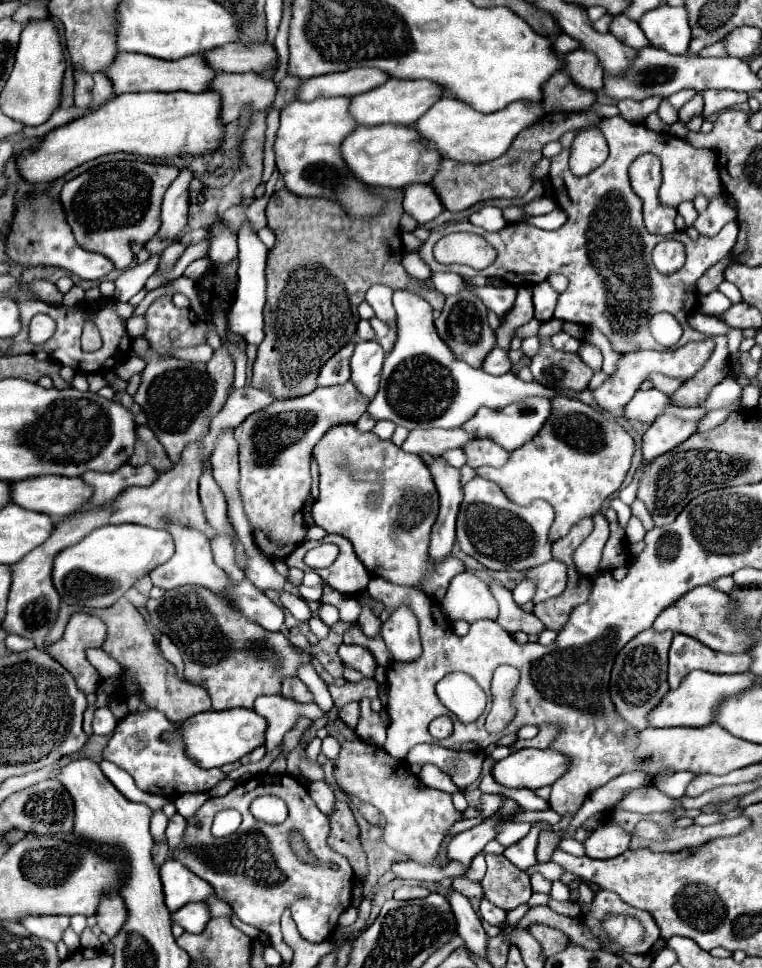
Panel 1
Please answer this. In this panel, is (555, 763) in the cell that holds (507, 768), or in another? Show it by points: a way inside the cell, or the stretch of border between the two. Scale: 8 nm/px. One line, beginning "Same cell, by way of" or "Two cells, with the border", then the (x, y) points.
Same cell, by way of (531, 769)

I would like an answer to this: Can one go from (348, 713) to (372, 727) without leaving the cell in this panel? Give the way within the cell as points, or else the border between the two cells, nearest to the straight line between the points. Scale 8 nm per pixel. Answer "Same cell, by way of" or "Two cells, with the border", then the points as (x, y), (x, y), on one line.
Two cells, with the border (354, 731), (360, 718), (361, 707), (359, 706), (359, 702)

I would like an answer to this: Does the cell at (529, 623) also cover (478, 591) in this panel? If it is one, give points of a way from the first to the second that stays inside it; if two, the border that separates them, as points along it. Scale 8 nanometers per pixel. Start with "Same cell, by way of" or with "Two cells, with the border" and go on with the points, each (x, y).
Two cells, with the border (490, 582), (489, 588), (491, 589), (493, 596), (495, 597), (496, 601), (498, 602), (498, 605), (500, 606), (500, 613), (497, 621)

